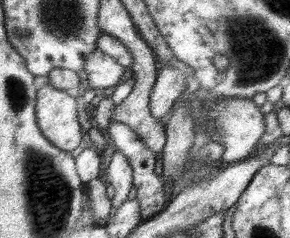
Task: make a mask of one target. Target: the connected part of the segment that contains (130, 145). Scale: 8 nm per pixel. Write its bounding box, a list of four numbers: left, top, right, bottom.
[109,123,165,222]

